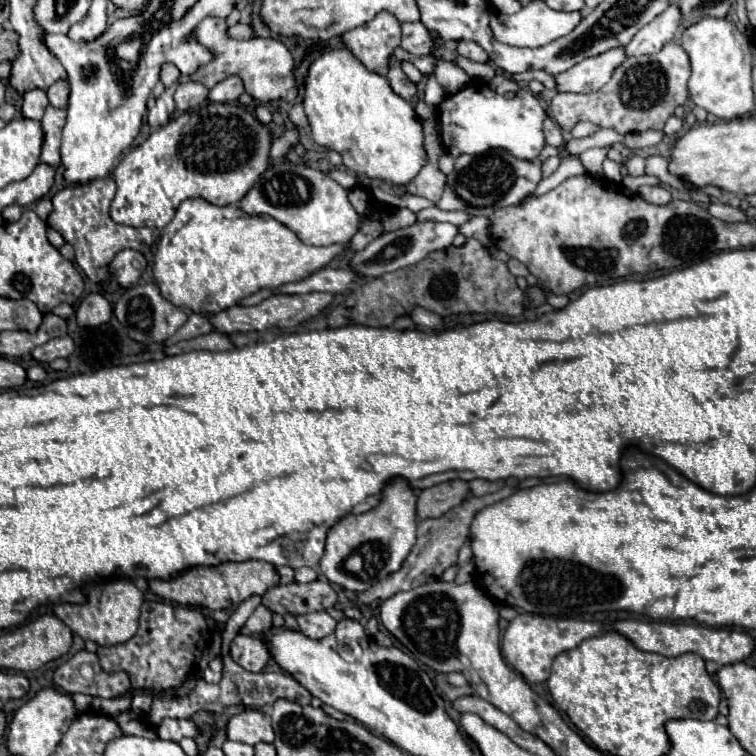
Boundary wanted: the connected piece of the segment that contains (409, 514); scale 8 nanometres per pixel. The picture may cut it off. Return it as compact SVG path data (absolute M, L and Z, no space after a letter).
M392 478L380 504L364 514L346 514L330 530L320 572L332 582L352 592L366 592L388 574L400 570L408 552L416 544L416 494L408 480Z

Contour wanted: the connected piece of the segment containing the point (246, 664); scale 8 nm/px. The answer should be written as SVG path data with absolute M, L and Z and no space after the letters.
M238 634L230 644L230 656L242 668L250 672L260 672L266 662L270 660L270 652L266 644L256 636L242 636Z

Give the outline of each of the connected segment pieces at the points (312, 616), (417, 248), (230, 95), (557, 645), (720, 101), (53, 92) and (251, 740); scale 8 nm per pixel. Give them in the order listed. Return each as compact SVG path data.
M310 612L304 616L296 616L296 620L298 620L300 630L308 638L314 638L314 640L332 634L336 628L336 620L328 612Z
M428 220L416 222L416 224L412 224L408 228L400 228L396 232L384 232L374 242L370 242L368 248L364 248L352 256L350 268L356 274L362 274L366 278L378 278L386 272L394 272L398 268L418 264L420 260L424 260L424 256L428 256L434 250L448 248L456 234L458 234L458 226L448 224L448 222L428 222Z
M230 76L210 90L208 100L210 102L234 102L240 98L242 92L244 92L244 84L240 76Z
M518 614L506 628L502 636L502 654L510 668L522 674L528 682L546 682L550 676L552 660L566 650L576 648L582 640L596 636L604 630L598 622L582 622L574 618L554 618L536 614Z
M704 16L704 20L684 28L680 44L690 56L692 74L688 80L688 92L696 106L722 120L740 118L754 108L748 40L732 22L726 18L716 20L712 16Z
M56 80L48 88L48 100L56 108L64 108L68 104L68 94L70 94L70 84L68 80Z
M242 710L240 714L232 716L228 720L228 738L230 740L238 740L244 744L258 744L258 742L272 742L274 740L274 732L272 732L272 720L268 714L264 714L262 710Z

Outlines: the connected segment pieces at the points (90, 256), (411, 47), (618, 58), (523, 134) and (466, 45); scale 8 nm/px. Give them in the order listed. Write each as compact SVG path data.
M98 178L98 180L88 182L88 184L68 186L68 188L60 190L58 194L52 196L52 206L54 206L54 208L52 208L52 214L50 214L48 220L46 220L50 228L58 230L58 232L64 236L64 240L74 246L74 250L76 250L76 262L78 262L78 266L84 270L84 274L86 274L92 282L104 284L104 288L106 288L108 292L114 292L114 290L110 290L110 274L108 274L108 264L112 262L112 258L114 258L120 250L134 249L145 253L149 249L131 248L131 242L132 239L136 238L137 229L116 224L116 222L110 218L108 210L110 210L110 202L112 202L112 198L114 198L114 192L116 192L116 184L114 184L112 178Z
M404 22L402 24L402 44L406 52L414 56L428 56L434 48L434 38L422 22Z
M614 48L612 52L604 52L600 56L582 60L574 68L556 76L558 92L596 92L600 90L612 76L612 72L624 62L624 48Z
M474 82L470 86L464 86L460 92L446 96L446 100L436 110L442 120L444 146L456 158L460 154L482 154L490 148L502 148L516 158L532 162L546 146L546 112L530 90L518 90L512 98L506 98L490 90L486 84Z
M468 40L458 42L458 54L474 62L488 62L488 54L476 42L468 42Z

